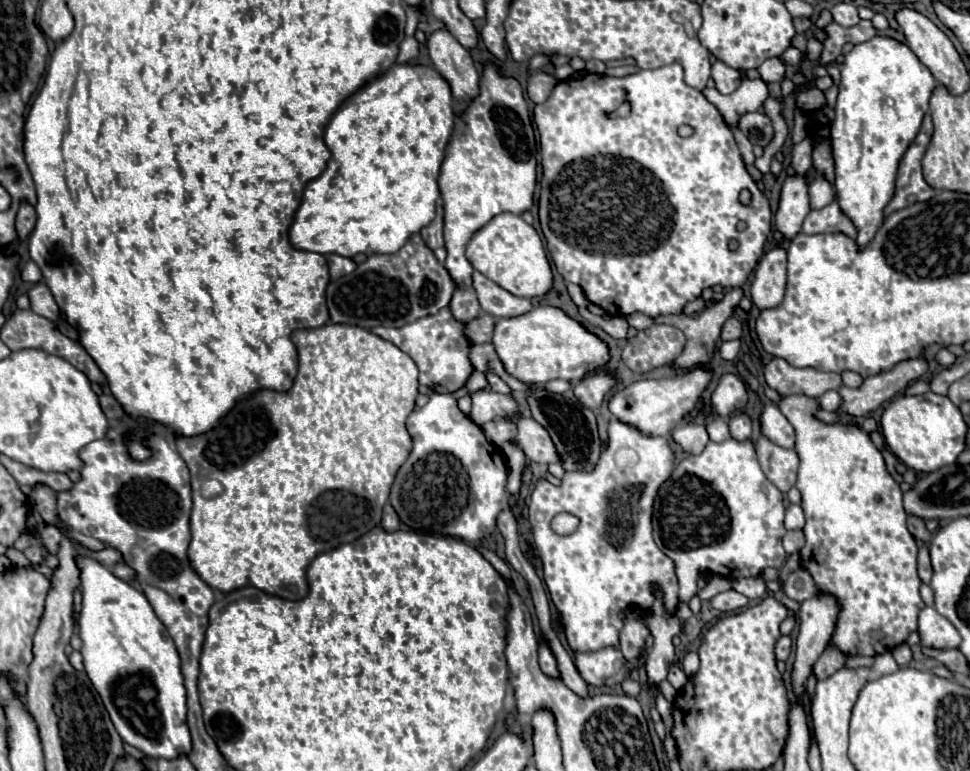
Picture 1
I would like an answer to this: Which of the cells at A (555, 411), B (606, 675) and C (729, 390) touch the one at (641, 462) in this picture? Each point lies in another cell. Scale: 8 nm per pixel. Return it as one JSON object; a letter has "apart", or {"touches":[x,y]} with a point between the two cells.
{"A":{"touches":[595,465]},"B":{"touches":[597,649]},"C":"apart"}

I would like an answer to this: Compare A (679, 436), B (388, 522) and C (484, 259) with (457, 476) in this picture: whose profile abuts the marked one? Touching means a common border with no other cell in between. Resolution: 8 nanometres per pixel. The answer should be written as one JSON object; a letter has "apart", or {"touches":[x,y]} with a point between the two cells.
{"A":"apart","B":{"touches":[396,513]},"C":"apart"}

